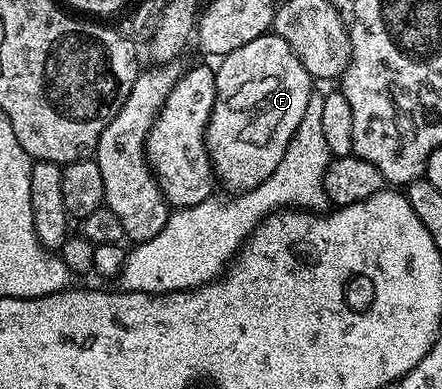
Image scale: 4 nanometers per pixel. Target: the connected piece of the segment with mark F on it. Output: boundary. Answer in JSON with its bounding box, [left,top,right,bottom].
[207,31,313,191]

